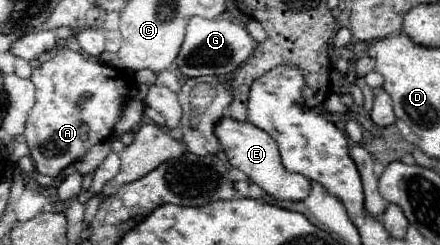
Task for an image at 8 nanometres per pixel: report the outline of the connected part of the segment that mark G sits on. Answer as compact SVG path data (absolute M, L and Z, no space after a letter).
M192 16L188 20L186 38L178 54L178 70L186 78L232 74L252 54L254 46L256 46L254 38L248 34L248 30L242 24L234 24L226 18L206 20L200 16Z

